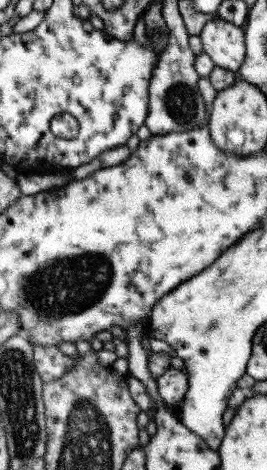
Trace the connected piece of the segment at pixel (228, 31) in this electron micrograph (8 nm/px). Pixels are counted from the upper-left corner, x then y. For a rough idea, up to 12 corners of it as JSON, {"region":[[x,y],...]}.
{"region":[[217,17],[197,36],[214,66],[237,75],[241,28]]}

